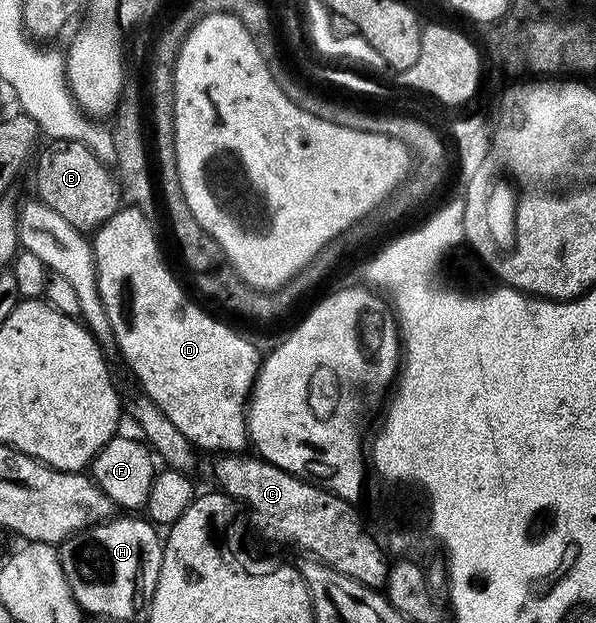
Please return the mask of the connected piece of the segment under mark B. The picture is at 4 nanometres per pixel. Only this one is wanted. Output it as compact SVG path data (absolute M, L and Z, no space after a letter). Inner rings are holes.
M56 138L54 142L44 151L42 148L34 160L34 194L40 203L61 213L69 225L84 233L94 232L121 210L121 192L116 172L106 167L94 151L75 139Z

